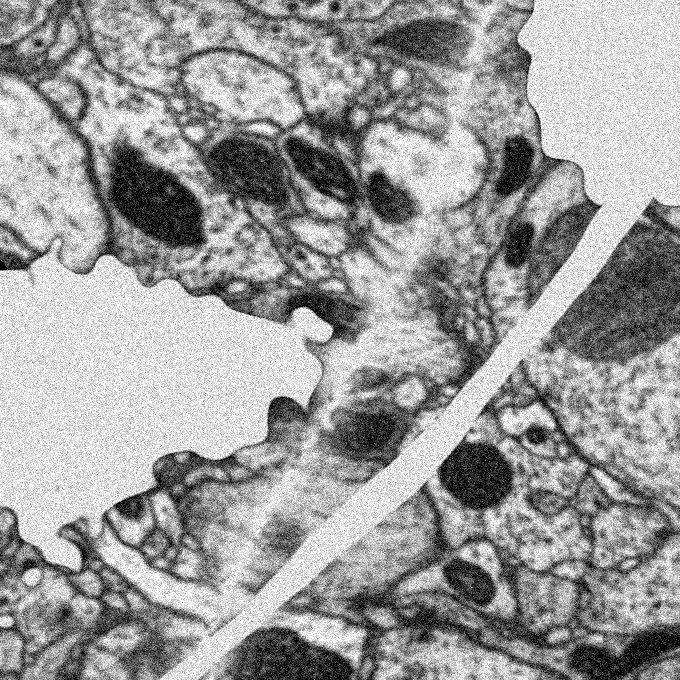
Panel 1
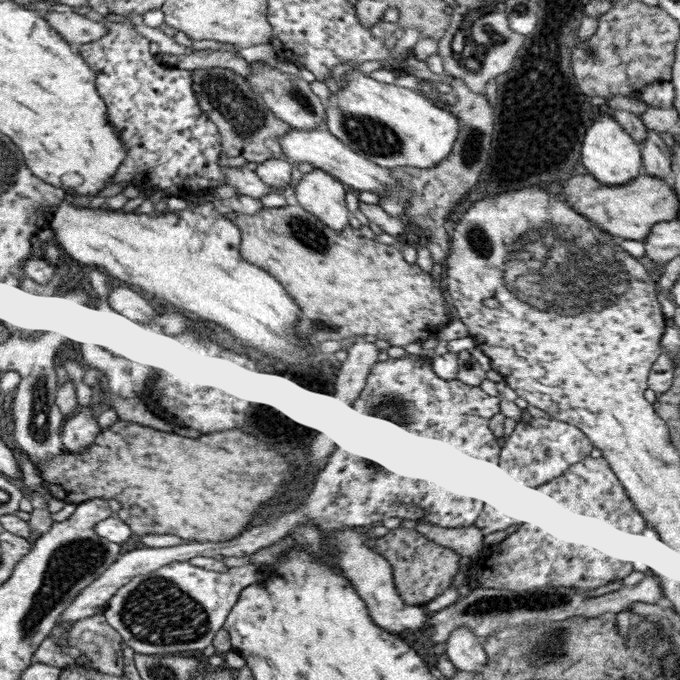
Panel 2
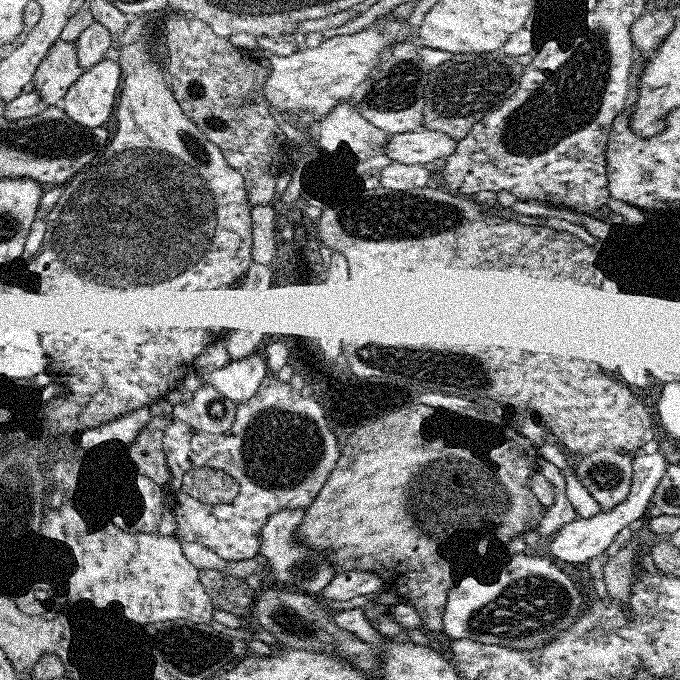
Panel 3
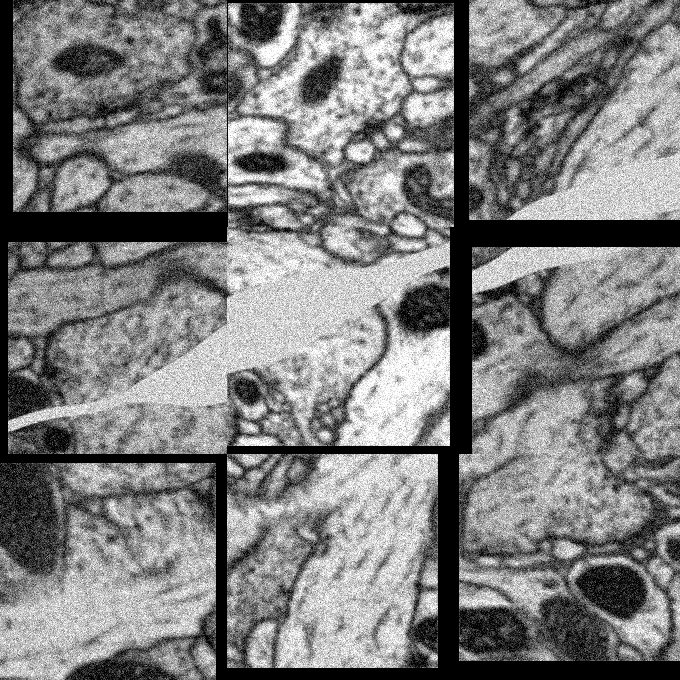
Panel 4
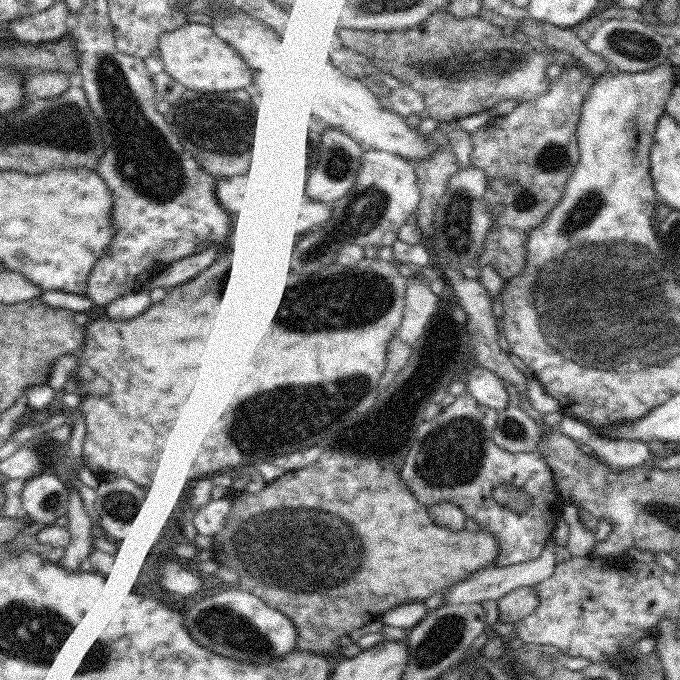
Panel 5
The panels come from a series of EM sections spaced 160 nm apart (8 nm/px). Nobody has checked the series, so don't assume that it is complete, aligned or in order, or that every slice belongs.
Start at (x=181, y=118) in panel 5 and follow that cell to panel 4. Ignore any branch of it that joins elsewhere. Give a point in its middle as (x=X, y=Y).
(x=439, y=188)

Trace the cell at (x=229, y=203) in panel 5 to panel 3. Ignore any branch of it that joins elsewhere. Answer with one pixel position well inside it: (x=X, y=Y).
(x=421, y=147)

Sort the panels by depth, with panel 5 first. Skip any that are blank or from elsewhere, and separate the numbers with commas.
5, 3, 1, 2, 4

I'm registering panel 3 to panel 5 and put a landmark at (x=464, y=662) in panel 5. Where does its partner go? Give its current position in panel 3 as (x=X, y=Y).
(x=267, y=647)

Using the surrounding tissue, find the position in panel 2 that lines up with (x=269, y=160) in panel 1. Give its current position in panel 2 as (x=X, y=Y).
(x=232, y=76)

